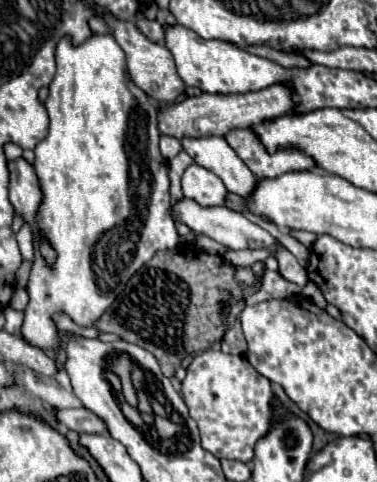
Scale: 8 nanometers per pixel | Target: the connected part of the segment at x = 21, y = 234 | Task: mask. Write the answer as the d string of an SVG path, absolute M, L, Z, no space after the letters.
M27 222L17 232L17 242L19 242L23 258L25 260L33 260L33 236L31 236L31 226Z

